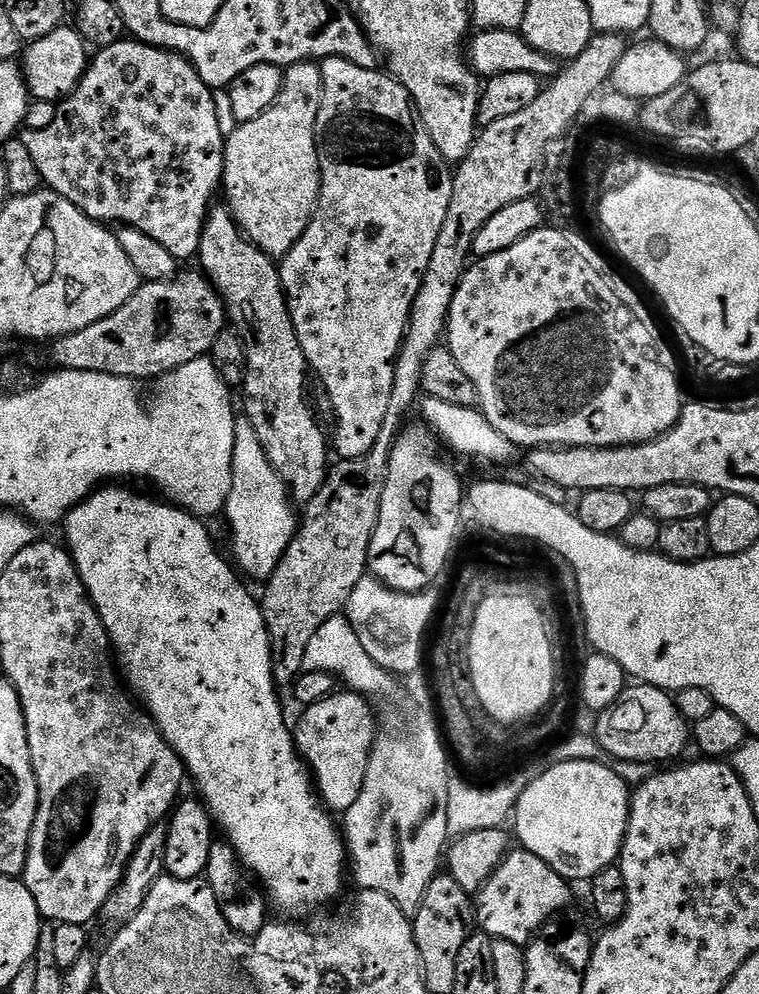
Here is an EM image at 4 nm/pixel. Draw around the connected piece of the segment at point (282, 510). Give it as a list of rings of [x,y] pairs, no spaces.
[[[247,418],[237,419],[230,498],[223,515],[228,516],[228,528],[232,531],[232,552],[237,560],[235,563],[245,577],[253,576],[259,582],[266,582],[274,574],[278,562],[296,537],[298,512],[295,510],[284,483],[280,481],[280,475],[272,469],[272,464],[258,442],[258,434],[254,434]]]

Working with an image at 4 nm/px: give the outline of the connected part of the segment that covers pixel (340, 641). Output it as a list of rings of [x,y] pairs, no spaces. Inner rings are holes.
[[[344,614],[330,618],[318,626],[318,634],[310,638],[310,646],[306,646],[306,658],[304,659],[305,672],[329,672],[330,675],[344,680],[353,692],[363,694],[365,697],[381,696],[384,700],[392,700],[400,692],[401,682],[395,675],[388,672],[382,666],[374,662],[369,654],[366,654],[361,639],[354,632]],[[344,679],[344,680],[343,680]]]

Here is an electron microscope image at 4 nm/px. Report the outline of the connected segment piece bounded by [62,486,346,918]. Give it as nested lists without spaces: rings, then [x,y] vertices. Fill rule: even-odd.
[[[120,486],[101,487],[93,491],[85,500],[81,500],[68,513],[62,529],[64,528],[65,534],[68,535],[66,547],[72,554],[72,560],[76,563],[76,569],[86,586],[92,605],[98,610],[106,626],[108,638],[112,641],[112,652],[122,669],[123,679],[134,693],[135,699],[152,717],[156,729],[166,738],[168,745],[180,755],[180,761],[183,762],[187,775],[201,792],[199,795],[202,797],[202,803],[212,815],[215,827],[219,831],[221,828],[228,835],[225,837],[227,843],[231,844],[236,852],[236,859],[262,885],[269,905],[275,911],[277,908],[278,911],[285,912],[288,915],[285,917],[304,918],[300,916],[339,898],[340,891],[344,888],[346,840],[337,821],[336,824],[332,821],[333,813],[322,803],[319,791],[314,790],[314,777],[305,764],[304,757],[296,748],[293,729],[290,724],[288,728],[287,722],[284,721],[284,708],[280,705],[280,696],[276,693],[278,685],[272,673],[272,643],[268,637],[266,622],[257,597],[254,598],[248,593],[247,586],[243,584],[245,581],[238,575],[237,569],[220,557],[211,534],[204,529],[203,519],[193,516],[192,513],[184,511],[171,502],[159,504],[148,496],[139,496],[136,492],[127,492],[124,488],[116,487]]]

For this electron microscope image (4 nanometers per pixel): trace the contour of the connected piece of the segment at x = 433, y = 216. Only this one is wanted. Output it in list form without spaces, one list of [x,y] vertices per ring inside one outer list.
[[[337,56],[320,64],[322,74],[322,102],[316,119],[316,149],[320,155],[320,203],[312,216],[310,226],[302,238],[279,261],[280,277],[284,287],[284,297],[288,300],[290,318],[294,322],[294,330],[298,334],[298,342],[308,359],[309,369],[320,379],[324,392],[328,395],[328,404],[336,415],[336,433],[331,433],[330,444],[341,461],[351,462],[354,458],[362,458],[370,454],[370,450],[378,442],[378,434],[382,434],[382,422],[386,422],[386,410],[390,407],[390,390],[394,390],[394,370],[396,356],[400,345],[404,342],[404,334],[408,330],[408,319],[414,298],[424,281],[426,270],[430,266],[430,254],[434,254],[434,246],[438,242],[438,233],[442,230],[442,222],[446,222],[446,210],[450,210],[450,194],[452,193],[453,169],[449,161],[438,154],[438,146],[434,146],[434,138],[426,130],[412,103],[412,95],[401,86],[400,81],[387,71],[380,72],[376,68],[354,66],[354,62],[343,60]]]

